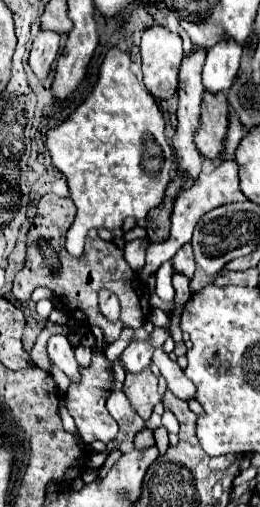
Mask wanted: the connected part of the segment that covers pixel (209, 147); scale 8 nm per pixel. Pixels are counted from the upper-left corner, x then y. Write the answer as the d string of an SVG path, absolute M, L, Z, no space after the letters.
M205 93L201 105L201 127L195 135L195 145L201 157L209 161L219 161L225 153L223 141L229 127L229 105L225 93Z

